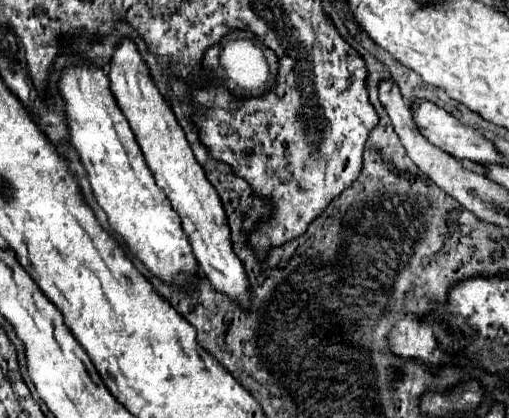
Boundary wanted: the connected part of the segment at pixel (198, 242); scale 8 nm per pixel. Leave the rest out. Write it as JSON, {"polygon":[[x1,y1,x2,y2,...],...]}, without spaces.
{"polygon":[[124,39,112,57,110,63,110,91,114,93,118,107,122,109,124,117,130,123,130,129,134,131,134,137,144,153,144,159,158,183,160,189,170,199,172,209,180,215,182,229,186,231,192,251,212,281,214,289,228,293,228,297,236,299,240,305,244,305,248,295,248,277,244,271,244,265,232,251,230,241,230,229,226,221,226,213,222,207,222,201,216,193,216,189,210,185,210,181,204,175,204,169,198,165,198,161,192,155,192,149,184,137,182,127,178,125,172,109,164,101,164,97,158,93,146,63,142,61,136,45,130,39]]}

